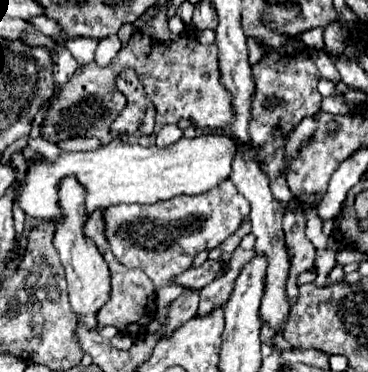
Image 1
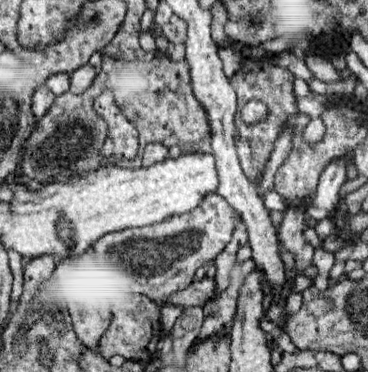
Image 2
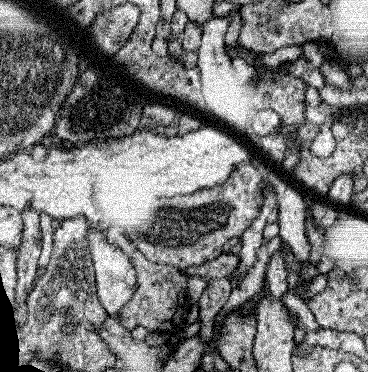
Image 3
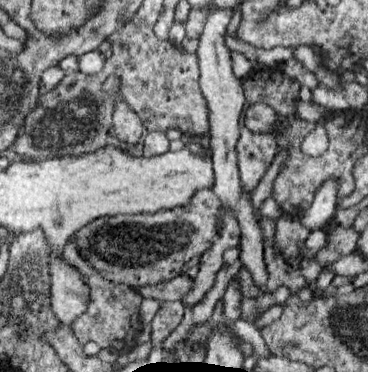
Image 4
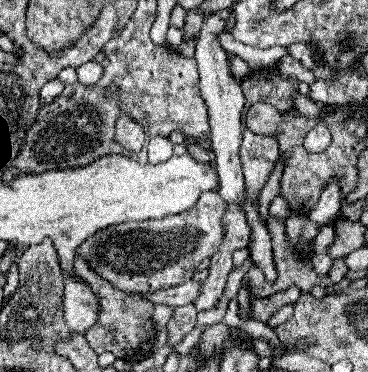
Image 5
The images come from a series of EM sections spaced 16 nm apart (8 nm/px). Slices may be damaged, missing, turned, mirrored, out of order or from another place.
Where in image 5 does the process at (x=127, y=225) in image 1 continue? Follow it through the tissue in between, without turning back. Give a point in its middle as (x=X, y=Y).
(x=146, y=257)

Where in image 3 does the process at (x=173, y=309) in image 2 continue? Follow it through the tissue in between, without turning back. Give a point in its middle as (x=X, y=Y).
(x=196, y=287)

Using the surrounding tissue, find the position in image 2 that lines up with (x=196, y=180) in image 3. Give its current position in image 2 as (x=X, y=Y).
(x=165, y=208)

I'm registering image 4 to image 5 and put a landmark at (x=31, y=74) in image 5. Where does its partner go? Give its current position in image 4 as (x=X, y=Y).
(x=33, y=61)

